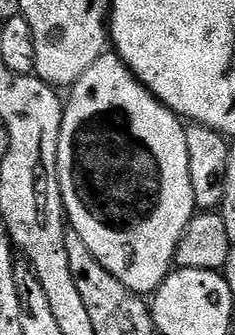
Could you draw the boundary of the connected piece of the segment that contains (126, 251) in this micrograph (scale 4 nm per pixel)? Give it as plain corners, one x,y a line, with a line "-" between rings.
105,54
97,58
97,62
93,62
93,66
85,70
85,74
81,74
79,81
71,85
69,95
63,109
63,125
55,165
59,171
59,193
63,195
63,210
69,221
70,231
81,234
81,242
89,246
89,254
93,254
93,258
97,258
97,262
101,262
101,266
105,266
105,270
113,274
113,278
125,282
129,290
140,294
153,294
161,286
164,278
173,271
177,242
181,242
185,226
189,226
197,211
193,198
193,182
189,182
189,150
185,146
187,128
180,117
170,108
166,108
144,84
139,83
139,79
128,70
118,54

